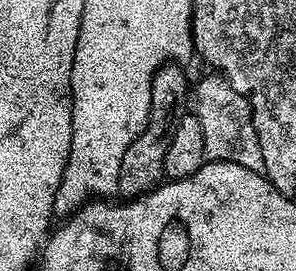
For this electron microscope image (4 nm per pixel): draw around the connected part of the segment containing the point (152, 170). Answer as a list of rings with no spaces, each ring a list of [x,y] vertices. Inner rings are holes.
[[[166,64],[159,67],[153,76],[152,115],[145,131],[133,141],[127,152],[123,152],[123,165],[119,168],[119,194],[122,199],[140,198],[141,195],[156,190],[165,178],[165,157],[169,147],[169,136],[175,125],[174,115],[169,115],[165,110],[175,109],[177,101],[185,94],[185,74],[181,69],[180,65]]]

